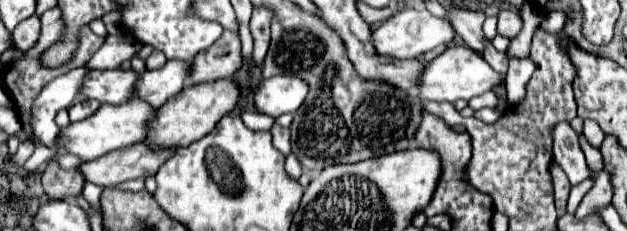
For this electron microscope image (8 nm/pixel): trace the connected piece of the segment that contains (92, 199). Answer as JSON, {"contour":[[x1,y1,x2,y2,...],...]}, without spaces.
{"contour":[[86,181,86,185,84,185,84,199,86,199,94,209,98,209,98,211,102,211,102,209,100,209,100,193,102,193,102,189,100,189,98,185]]}

